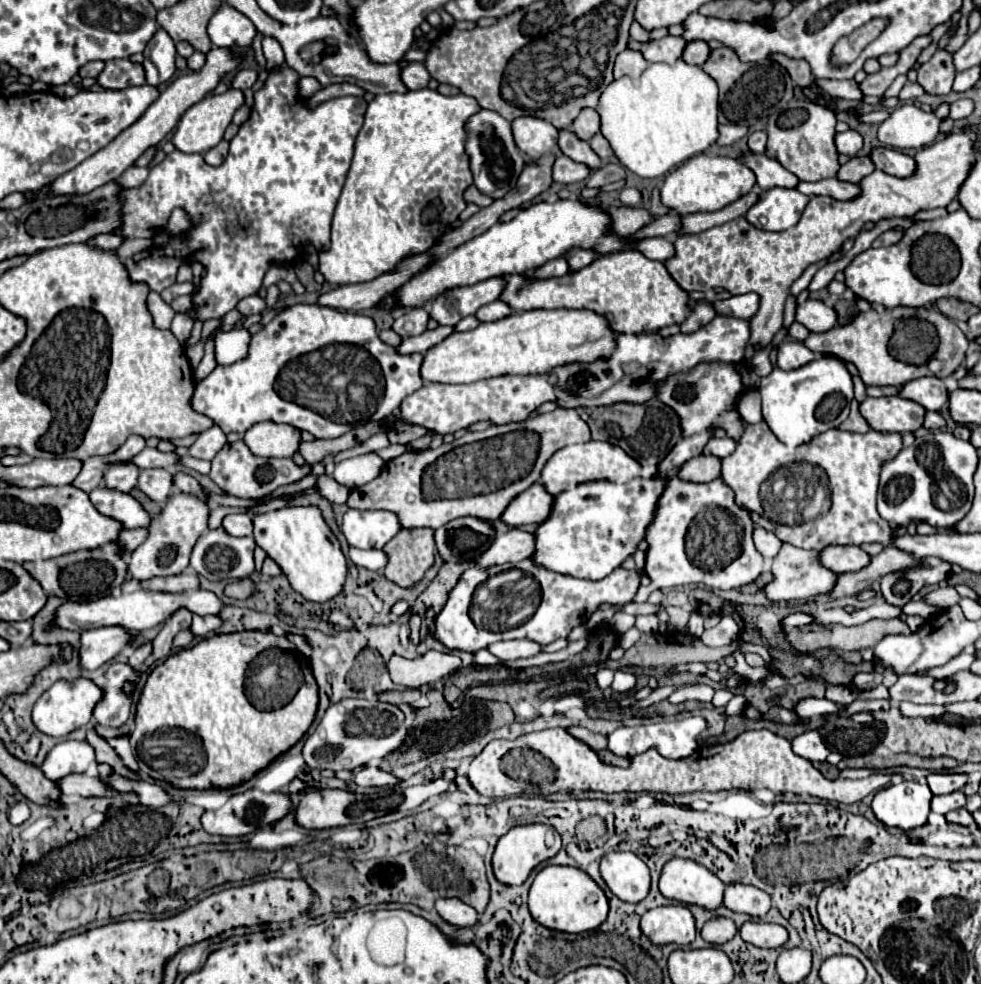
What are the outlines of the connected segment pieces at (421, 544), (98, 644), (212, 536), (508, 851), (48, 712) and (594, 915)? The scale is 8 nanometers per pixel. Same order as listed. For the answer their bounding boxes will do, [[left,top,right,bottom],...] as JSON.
[[385,529,433,587],[79,627,131,669],[191,527,255,581],[493,823,561,885],[33,677,103,737],[529,865,609,933]]

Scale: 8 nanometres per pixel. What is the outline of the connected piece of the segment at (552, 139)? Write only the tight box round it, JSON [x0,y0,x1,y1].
[513,117,559,159]

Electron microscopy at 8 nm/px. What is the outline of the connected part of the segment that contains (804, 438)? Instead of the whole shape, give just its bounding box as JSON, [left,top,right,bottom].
[759,355,853,447]

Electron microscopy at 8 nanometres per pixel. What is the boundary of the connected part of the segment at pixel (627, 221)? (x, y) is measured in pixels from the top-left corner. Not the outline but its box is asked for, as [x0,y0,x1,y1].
[607,207,655,237]

